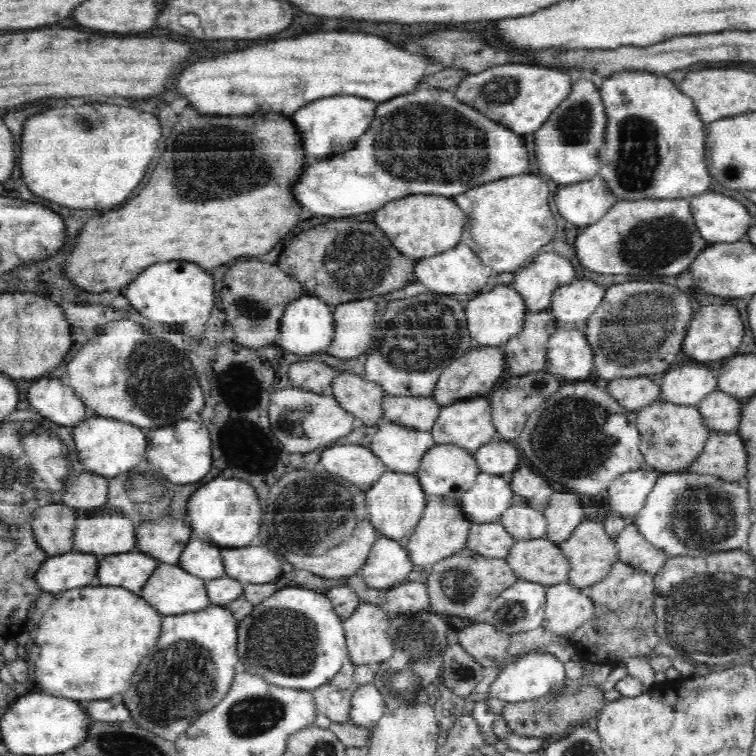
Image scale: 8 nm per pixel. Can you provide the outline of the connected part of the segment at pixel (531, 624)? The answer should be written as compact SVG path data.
M517 579L474 620L490 624L508 635L539 628L545 620L546 588L546 585L540 583Z

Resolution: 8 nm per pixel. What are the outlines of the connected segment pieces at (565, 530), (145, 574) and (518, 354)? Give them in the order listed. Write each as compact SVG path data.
M555 492L548 501L547 507L543 510L547 522L545 538L550 539L554 544L563 543L572 536L572 532L586 518L584 506L576 493Z
M126 552L108 556L100 562L97 582L110 587L122 587L132 590L134 594L142 590L149 576L160 562L143 552Z
M546 311L527 314L523 329L500 347L505 379L546 368L549 338L556 332L556 319Z

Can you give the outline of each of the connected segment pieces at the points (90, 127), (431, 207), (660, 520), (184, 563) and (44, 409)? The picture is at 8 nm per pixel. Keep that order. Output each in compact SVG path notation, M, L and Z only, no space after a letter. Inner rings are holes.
M88 102L78 108L66 106L58 110L48 110L26 120L24 136L20 140L22 148L22 174L26 186L52 202L70 206L70 208L112 208L128 200L134 188L144 180L150 160L158 150L160 140L160 122L156 116L126 108L110 106L104 102Z
M437 192L436 196L424 194L424 196L408 196L402 200L394 200L384 208L380 208L374 216L376 216L374 222L379 225L388 240L396 244L399 252L404 252L403 255L411 257L413 261L454 248L462 240L462 232L467 220L455 200L444 198Z
M684 472L662 473L649 492L644 506L636 514L633 526L652 546L664 551L667 558L675 556L700 556L731 551L744 547L754 515L749 504L747 482L726 481L720 477Z
M192 536L181 552L178 565L205 581L223 577L225 566L221 559L221 549L197 536Z
M38 378L27 390L28 401L42 418L62 426L74 426L83 422L86 407L74 389L62 378Z

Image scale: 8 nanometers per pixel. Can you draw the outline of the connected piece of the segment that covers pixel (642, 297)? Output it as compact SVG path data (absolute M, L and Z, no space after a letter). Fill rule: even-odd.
M634 280L605 288L604 300L591 314L584 330L599 378L607 382L670 371L692 320L689 299L686 292L660 281Z

